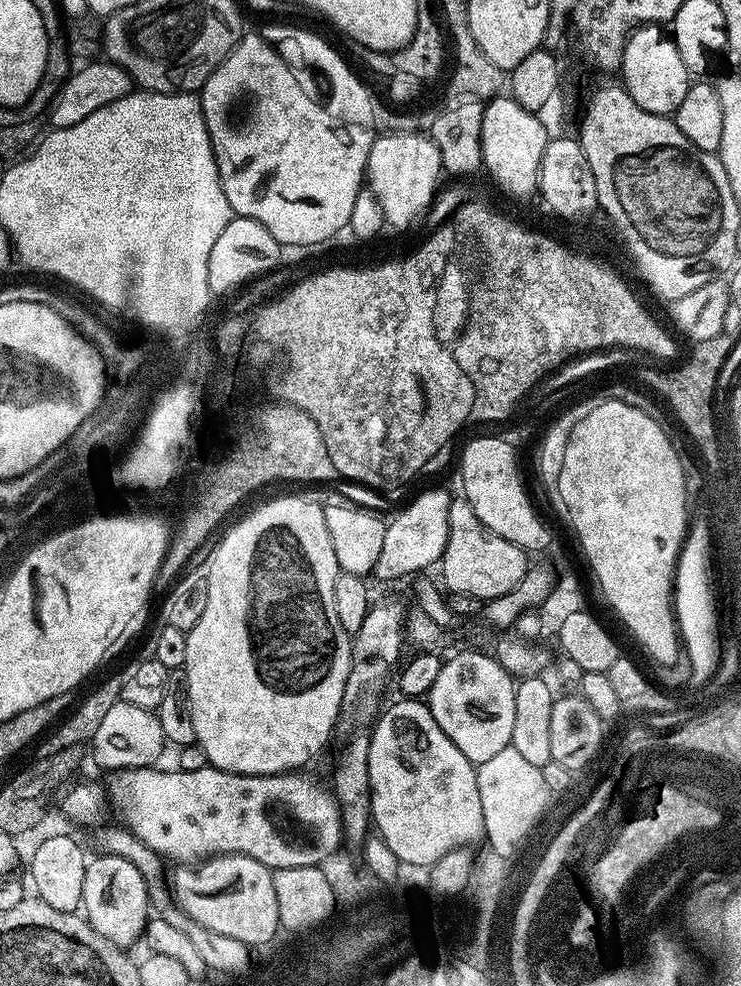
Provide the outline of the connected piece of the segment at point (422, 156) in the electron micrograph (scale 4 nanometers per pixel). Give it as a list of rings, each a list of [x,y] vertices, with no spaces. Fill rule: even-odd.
[[[385,131],[377,135],[372,142],[368,155],[366,180],[371,191],[376,193],[376,200],[382,206],[385,221],[396,228],[412,224],[416,216],[433,207],[437,195],[436,183],[440,180],[442,165],[438,146],[431,135],[419,136],[419,131]]]

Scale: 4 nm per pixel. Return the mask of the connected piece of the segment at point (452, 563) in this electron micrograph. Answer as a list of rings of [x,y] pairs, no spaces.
[[[456,498],[449,506],[449,536],[444,556],[438,563],[443,587],[448,592],[470,594],[481,602],[487,602],[508,591],[514,590],[522,582],[530,567],[529,553],[506,538],[494,534],[474,514],[470,502]]]

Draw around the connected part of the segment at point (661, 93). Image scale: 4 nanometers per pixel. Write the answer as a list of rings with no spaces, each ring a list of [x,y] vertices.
[[[641,24],[629,32],[618,72],[624,75],[622,84],[628,89],[630,98],[634,98],[642,110],[650,110],[659,116],[675,113],[688,93],[690,73],[686,62],[682,62],[682,54],[678,54],[678,46],[671,35],[658,24]]]

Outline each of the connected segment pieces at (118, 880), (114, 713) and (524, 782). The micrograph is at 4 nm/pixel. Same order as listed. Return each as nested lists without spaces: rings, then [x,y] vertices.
[[[101,854],[97,860],[88,860],[84,879],[83,907],[86,917],[98,932],[121,946],[129,946],[141,939],[144,925],[150,916],[146,882],[142,874],[126,858]]]
[[[120,698],[110,706],[102,720],[92,729],[90,739],[90,756],[104,767],[104,770],[117,768],[147,768],[155,765],[156,760],[166,749],[162,734],[162,722],[156,717],[151,707],[143,704],[131,704]]]
[[[512,745],[504,747],[491,759],[477,765],[476,781],[478,782],[479,798],[482,800],[485,839],[492,850],[497,851],[499,856],[507,860],[513,859],[520,842],[533,828],[536,820],[541,819],[544,814],[542,811],[543,802],[540,798],[545,798],[550,792],[550,786],[548,786],[544,775],[545,773],[540,768],[526,761]]]

